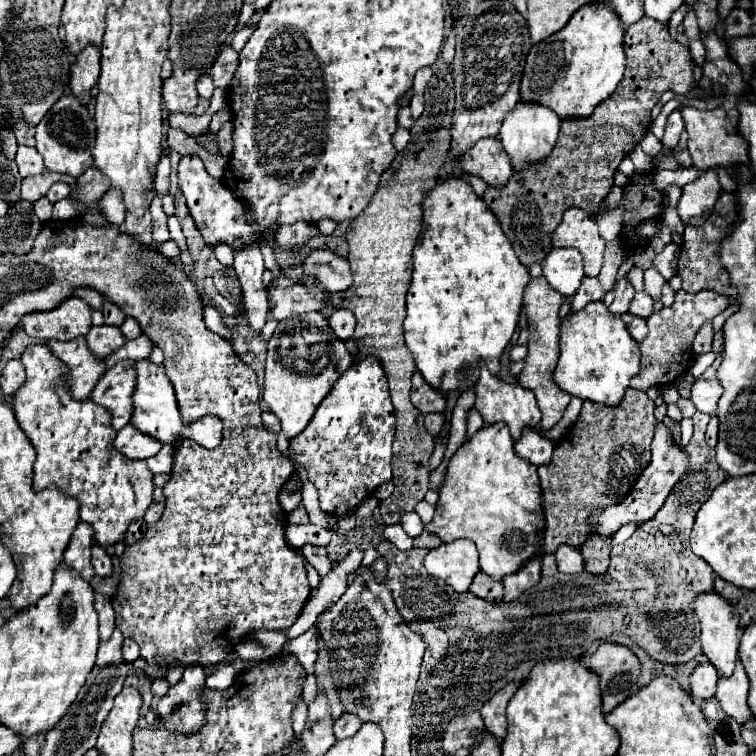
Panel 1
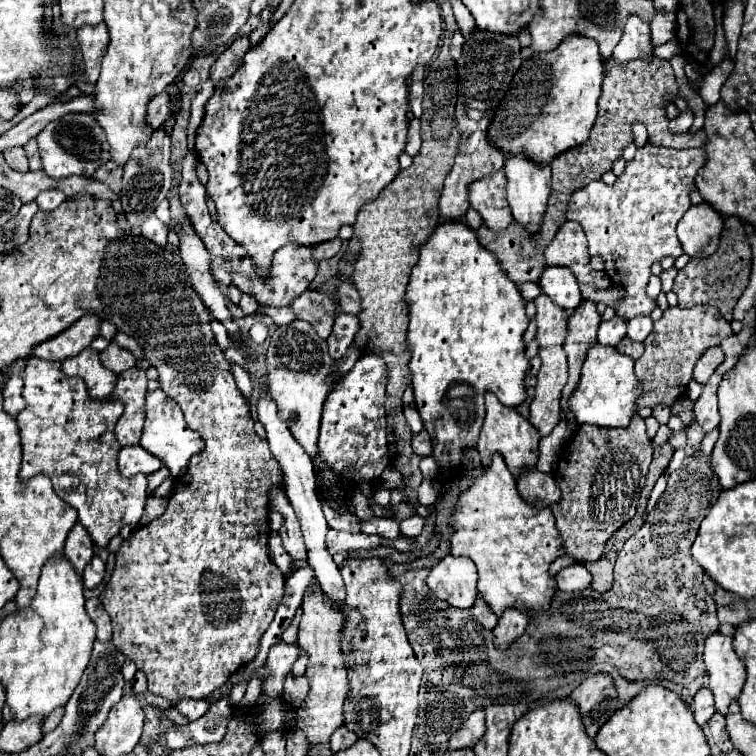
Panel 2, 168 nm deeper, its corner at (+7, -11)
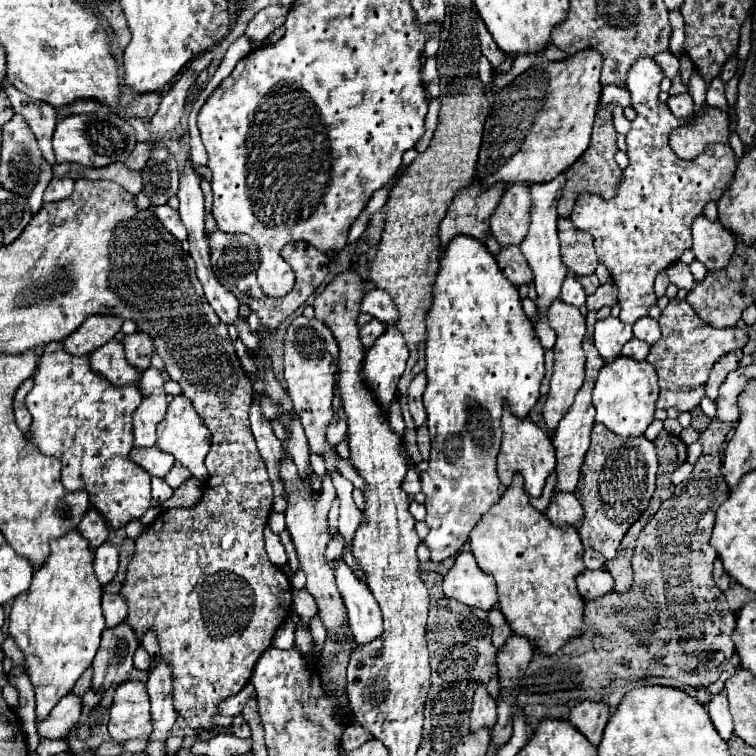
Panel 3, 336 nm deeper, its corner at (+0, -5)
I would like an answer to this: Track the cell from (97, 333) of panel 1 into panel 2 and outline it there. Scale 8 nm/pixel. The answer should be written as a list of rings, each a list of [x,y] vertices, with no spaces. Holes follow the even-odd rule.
[[[110,343],[108,349],[104,349],[100,353],[100,359],[102,359],[102,365],[106,369],[114,371],[114,373],[122,373],[122,371],[126,371],[126,369],[130,369],[130,367],[136,365],[134,355],[128,349],[120,347],[118,343]]]

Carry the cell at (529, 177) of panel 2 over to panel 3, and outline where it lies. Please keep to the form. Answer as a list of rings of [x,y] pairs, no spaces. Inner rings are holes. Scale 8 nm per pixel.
[[[557,175],[555,179],[547,181],[547,183],[529,183],[529,193],[531,193],[531,221],[529,221],[529,233],[525,237],[525,241],[521,241],[521,251],[527,259],[527,263],[533,269],[535,275],[535,289],[539,293],[539,301],[537,301],[537,309],[539,309],[539,321],[535,325],[535,333],[543,345],[543,349],[551,349],[555,345],[555,331],[547,325],[545,319],[545,311],[547,307],[559,297],[561,291],[561,283],[567,275],[567,267],[561,261],[559,255],[559,239],[557,239],[557,199],[561,197],[561,189],[565,185],[565,175]]]

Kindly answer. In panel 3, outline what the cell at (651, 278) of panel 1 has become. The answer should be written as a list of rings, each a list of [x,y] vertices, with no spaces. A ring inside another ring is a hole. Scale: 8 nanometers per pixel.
[[[639,57],[633,61],[627,89],[631,91],[637,119],[631,123],[631,133],[627,135],[629,167],[621,173],[621,185],[613,199],[603,199],[597,193],[581,193],[571,213],[573,225],[593,235],[597,259],[607,265],[611,279],[619,287],[619,319],[629,325],[645,317],[649,307],[657,303],[653,291],[655,275],[679,261],[685,249],[691,249],[693,219],[703,213],[707,201],[717,201],[723,195],[737,167],[733,149],[721,143],[709,145],[691,161],[679,159],[673,153],[669,147],[669,133],[691,119],[675,119],[669,107],[657,101],[663,77],[665,73],[653,57]]]

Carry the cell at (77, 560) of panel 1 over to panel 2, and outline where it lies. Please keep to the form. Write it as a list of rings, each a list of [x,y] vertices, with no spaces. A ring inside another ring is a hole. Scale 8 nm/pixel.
[[[80,523],[74,525],[72,531],[68,533],[68,539],[64,543],[64,555],[74,565],[78,575],[82,575],[86,563],[90,563],[90,559],[94,555],[94,543],[92,543],[88,531],[84,527],[80,527]]]

